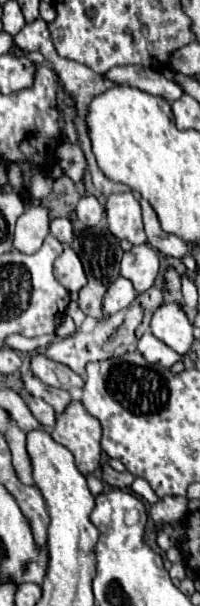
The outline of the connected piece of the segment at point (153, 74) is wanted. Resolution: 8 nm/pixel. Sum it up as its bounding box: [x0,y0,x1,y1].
[104,66,184,94]

